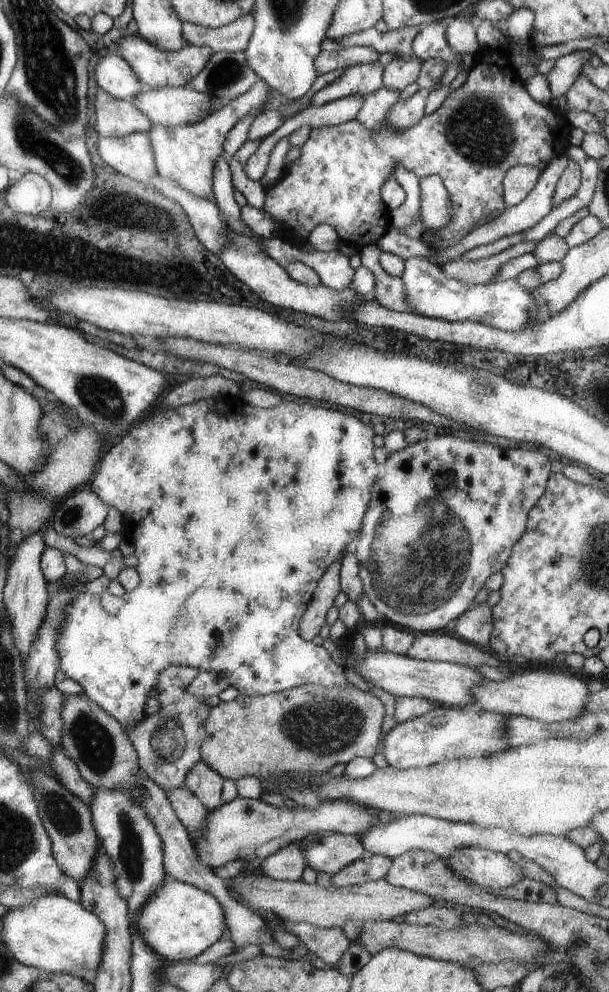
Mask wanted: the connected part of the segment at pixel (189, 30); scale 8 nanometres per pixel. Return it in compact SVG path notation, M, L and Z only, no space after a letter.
M250 14L219 28L201 28L188 22L181 23L182 38L187 45L207 47L211 52L243 53L254 27Z

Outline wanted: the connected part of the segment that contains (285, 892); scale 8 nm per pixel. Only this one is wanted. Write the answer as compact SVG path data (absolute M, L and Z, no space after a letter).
M264 875L258 878L236 876L231 880L234 882L236 894L230 889L227 890L241 904L255 909L270 910L287 923L308 923L319 929L332 927L342 929L347 920L351 920L359 926L372 921L385 921L431 904L430 896L427 897L402 887L392 886L383 879L351 887L332 887L329 889L320 888L316 883L279 881L273 876Z

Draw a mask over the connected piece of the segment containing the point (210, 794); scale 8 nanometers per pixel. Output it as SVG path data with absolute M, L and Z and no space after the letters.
M201 760L187 772L184 786L199 800L207 813L213 813L224 803L221 801L222 779L211 768L208 768Z

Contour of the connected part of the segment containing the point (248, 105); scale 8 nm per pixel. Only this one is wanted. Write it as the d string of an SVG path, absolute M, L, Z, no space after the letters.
M257 77L257 80L249 86L247 92L239 94L237 98L228 100L220 109L213 114L209 114L205 120L191 124L191 126L173 126L165 128L161 124L152 124L147 132L150 140L151 150L153 151L156 173L163 178L171 178L177 182L177 186L185 188L193 196L213 200L213 164L223 153L223 139L227 131L243 116L249 114L249 110L257 110L259 104L267 102L267 96L271 94L269 86Z

